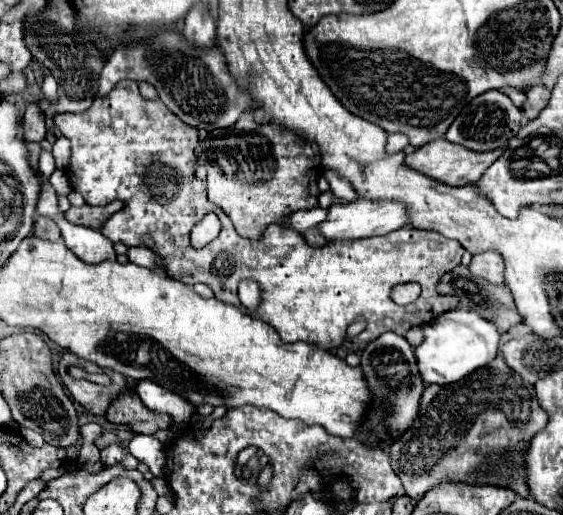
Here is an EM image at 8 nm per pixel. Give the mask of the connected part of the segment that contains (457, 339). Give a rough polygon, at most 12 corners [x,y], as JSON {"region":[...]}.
{"region":[[447,311],[415,347],[425,383],[491,363],[501,333],[475,311]]}

